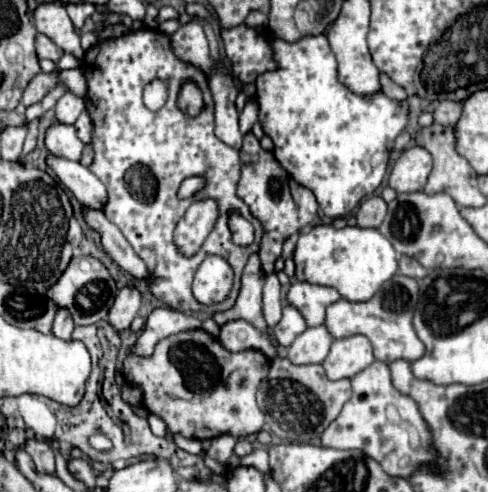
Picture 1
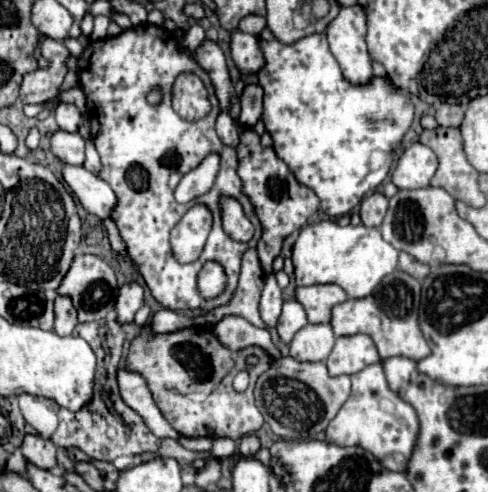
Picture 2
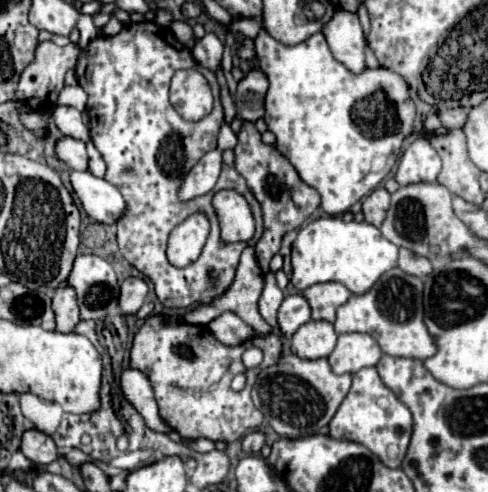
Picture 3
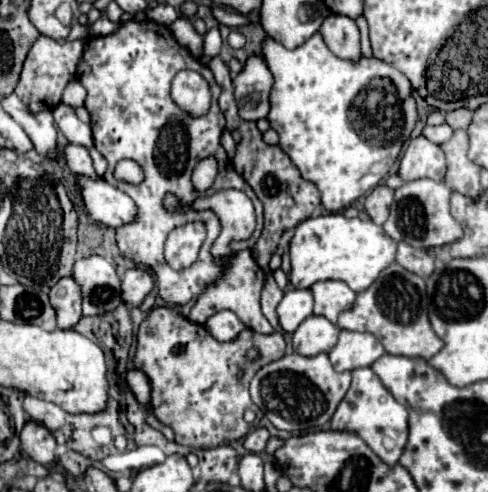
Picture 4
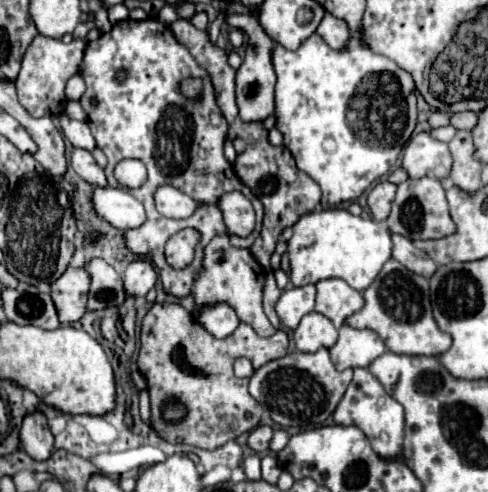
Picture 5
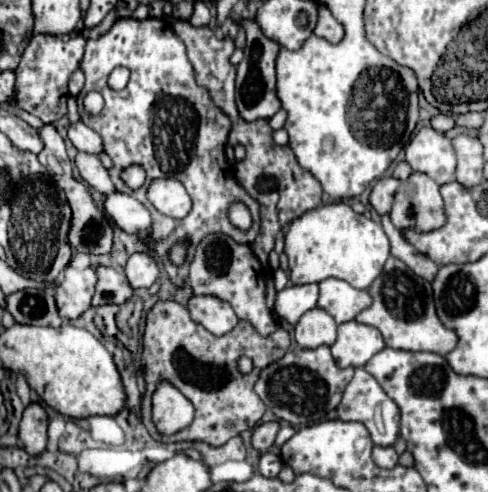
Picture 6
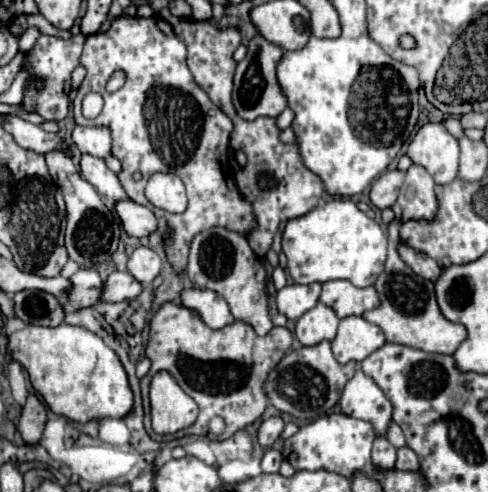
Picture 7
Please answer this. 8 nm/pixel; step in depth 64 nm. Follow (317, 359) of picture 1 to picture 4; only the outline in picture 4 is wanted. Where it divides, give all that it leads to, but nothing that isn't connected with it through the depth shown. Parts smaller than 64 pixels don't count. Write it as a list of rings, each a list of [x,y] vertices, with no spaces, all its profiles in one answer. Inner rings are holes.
[[[308,316],[294,332],[294,350],[302,356],[316,356],[320,352],[330,352],[338,340],[336,326],[324,316]]]

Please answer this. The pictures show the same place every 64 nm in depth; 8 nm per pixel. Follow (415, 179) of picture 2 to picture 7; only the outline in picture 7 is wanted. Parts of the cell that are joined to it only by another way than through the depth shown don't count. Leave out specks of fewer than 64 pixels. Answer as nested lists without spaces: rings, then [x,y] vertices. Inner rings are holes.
[[[428,122],[416,132],[406,154],[412,158],[414,164],[424,166],[436,184],[448,184],[458,176],[458,152],[458,140],[446,132],[442,122]]]

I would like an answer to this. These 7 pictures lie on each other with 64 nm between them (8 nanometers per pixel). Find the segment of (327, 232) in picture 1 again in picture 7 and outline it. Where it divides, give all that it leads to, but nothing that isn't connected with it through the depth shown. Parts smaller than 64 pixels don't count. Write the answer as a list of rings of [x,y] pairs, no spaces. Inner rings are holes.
[[[330,200],[312,212],[286,222],[282,234],[282,250],[288,258],[288,274],[296,284],[312,284],[326,280],[350,280],[354,286],[366,288],[384,272],[388,240],[382,228],[368,218],[352,200]]]

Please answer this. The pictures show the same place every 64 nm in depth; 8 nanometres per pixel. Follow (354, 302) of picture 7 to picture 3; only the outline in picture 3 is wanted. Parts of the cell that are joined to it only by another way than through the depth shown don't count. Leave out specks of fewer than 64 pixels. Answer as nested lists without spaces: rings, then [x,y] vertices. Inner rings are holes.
[[[324,282],[314,284],[304,290],[304,296],[308,298],[312,306],[312,318],[314,320],[336,320],[336,310],[348,302],[350,290],[340,282]]]

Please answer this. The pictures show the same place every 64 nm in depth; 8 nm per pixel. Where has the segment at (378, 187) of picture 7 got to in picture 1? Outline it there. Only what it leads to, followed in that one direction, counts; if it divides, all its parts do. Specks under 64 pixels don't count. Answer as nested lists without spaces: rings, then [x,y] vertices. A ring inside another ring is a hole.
[[[370,196],[360,204],[356,214],[360,228],[378,228],[386,216],[386,202],[380,196]]]

